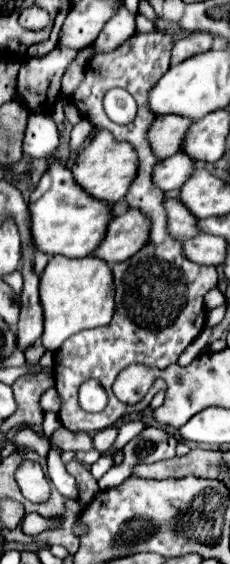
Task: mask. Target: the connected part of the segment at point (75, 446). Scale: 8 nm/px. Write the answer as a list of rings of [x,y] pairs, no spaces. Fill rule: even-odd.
[[[58,428],[52,438],[50,438],[52,446],[58,446],[62,450],[94,450],[94,442],[92,436],[86,432],[68,432],[66,428]]]

